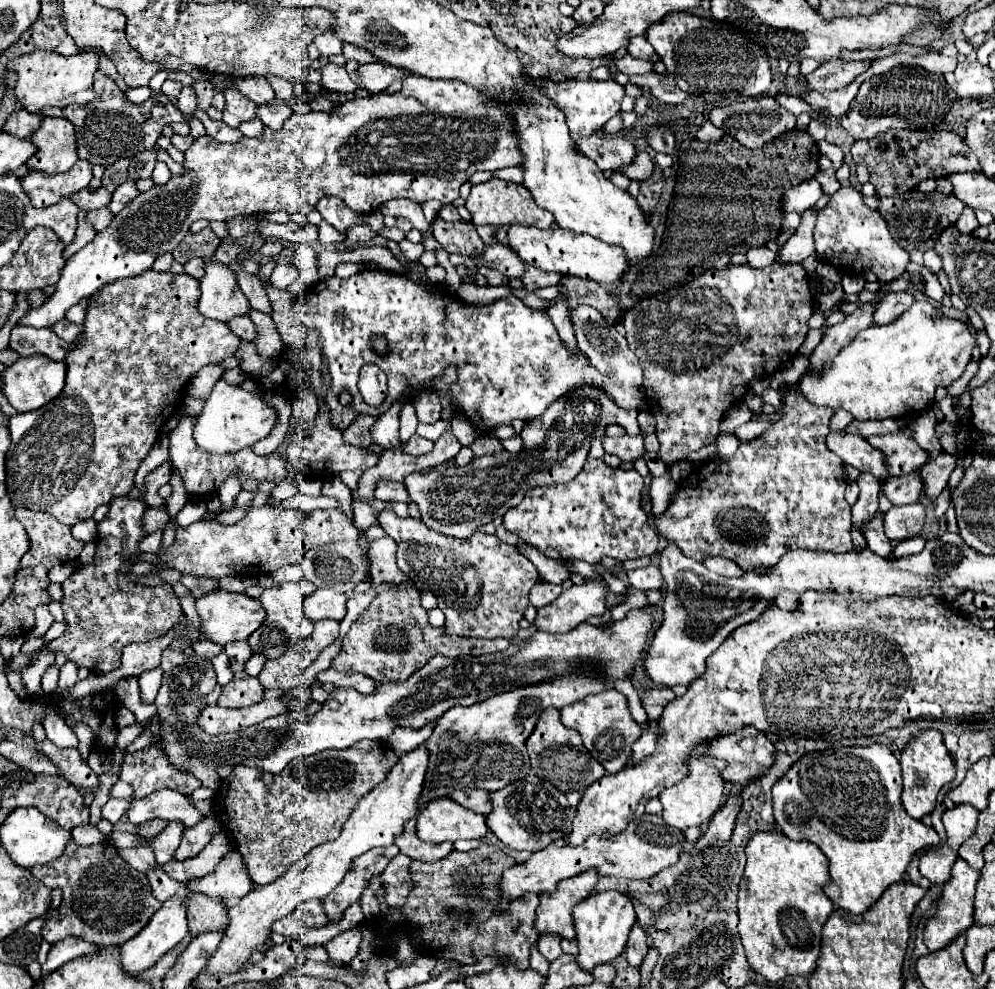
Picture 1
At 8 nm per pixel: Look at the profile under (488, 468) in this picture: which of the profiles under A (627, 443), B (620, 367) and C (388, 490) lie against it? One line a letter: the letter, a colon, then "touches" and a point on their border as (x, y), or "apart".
A: touches (633, 435)
B: touches (616, 403)
C: touches (407, 490)

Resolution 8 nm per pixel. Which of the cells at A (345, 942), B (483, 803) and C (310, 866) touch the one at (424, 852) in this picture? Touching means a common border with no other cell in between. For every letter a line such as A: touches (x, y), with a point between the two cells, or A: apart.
A: apart
B: apart
C: touches (402, 829)

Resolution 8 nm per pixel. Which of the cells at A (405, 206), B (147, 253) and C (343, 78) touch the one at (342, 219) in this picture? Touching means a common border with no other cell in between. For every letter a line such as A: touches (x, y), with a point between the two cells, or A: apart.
A: apart
B: touches (343, 203)
C: apart

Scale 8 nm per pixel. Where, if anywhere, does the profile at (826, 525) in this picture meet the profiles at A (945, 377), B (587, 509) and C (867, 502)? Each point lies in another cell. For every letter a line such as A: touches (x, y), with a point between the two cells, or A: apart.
A: touches (812, 401)
B: touches (655, 528)
C: touches (850, 516)

